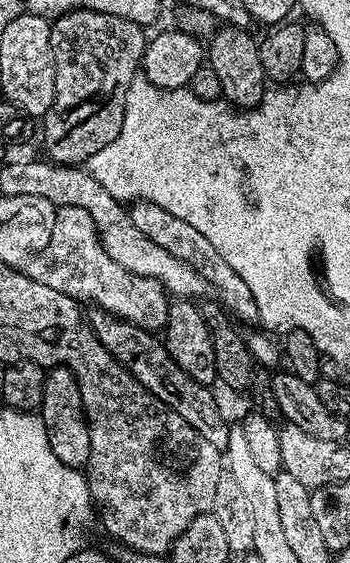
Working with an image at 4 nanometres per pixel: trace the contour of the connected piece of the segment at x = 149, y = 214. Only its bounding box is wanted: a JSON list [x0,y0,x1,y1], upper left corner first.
[128,201,258,322]

